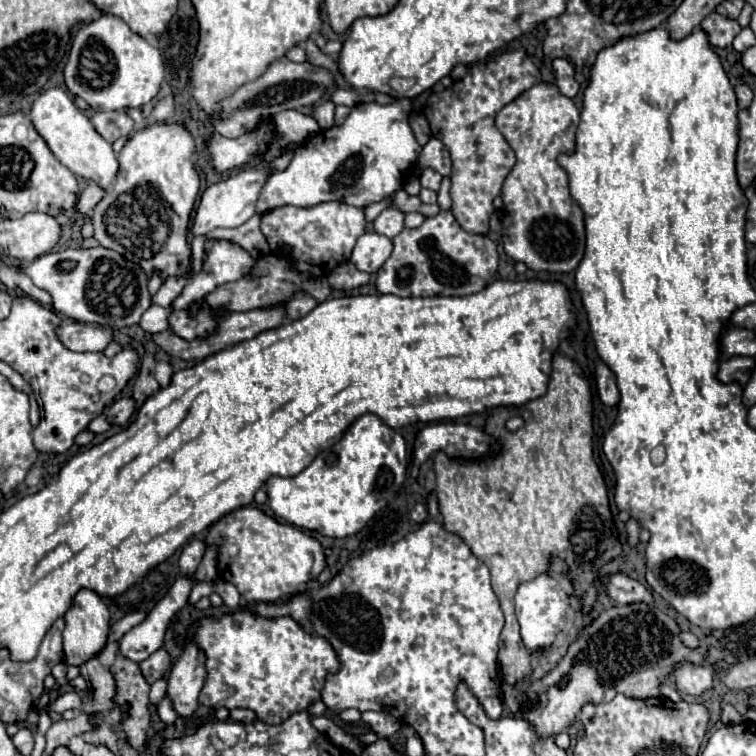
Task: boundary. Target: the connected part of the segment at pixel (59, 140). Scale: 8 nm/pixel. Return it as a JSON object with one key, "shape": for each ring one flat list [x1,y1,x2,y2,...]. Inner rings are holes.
{"shape":[[53,87,41,92,35,98,29,116,31,116,31,122,33,122,35,130,47,142,51,152,73,174,83,176,87,180,95,180,101,188,107,188,115,180,119,162,117,162,117,156,115,156,111,144,105,142,95,132,95,128,91,126,89,118,77,108,73,98,65,90]]}

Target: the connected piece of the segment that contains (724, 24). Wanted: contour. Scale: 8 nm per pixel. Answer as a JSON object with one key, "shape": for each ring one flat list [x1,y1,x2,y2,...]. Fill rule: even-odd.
{"shape":[[713,12,711,16,707,16,701,22,701,30,707,34,709,44,713,48,727,48,727,46,731,46,733,38,739,34,741,28,739,28,737,20,731,20,731,18,725,18,725,16]]}

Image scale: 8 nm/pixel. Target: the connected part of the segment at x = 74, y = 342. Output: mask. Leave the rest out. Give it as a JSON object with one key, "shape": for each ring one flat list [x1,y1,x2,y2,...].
{"shape":[[69,318,57,326,57,336,73,352,101,352,111,342,111,332,91,324,79,324]]}

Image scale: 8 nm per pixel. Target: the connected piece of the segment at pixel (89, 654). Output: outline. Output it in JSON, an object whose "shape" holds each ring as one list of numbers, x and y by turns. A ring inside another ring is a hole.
{"shape":[[79,590,75,596,75,604,65,614,65,630,63,630,63,650,65,650,65,662,69,666,81,666,87,660,101,654,101,650,107,644,109,634,109,610,105,602,91,590]]}

